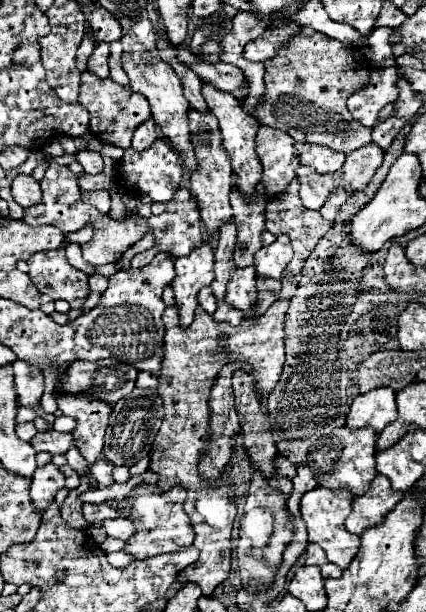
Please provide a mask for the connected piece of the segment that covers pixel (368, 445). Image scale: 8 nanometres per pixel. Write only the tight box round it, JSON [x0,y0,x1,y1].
[308,426,376,494]

